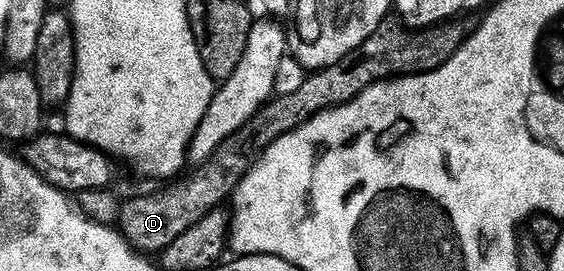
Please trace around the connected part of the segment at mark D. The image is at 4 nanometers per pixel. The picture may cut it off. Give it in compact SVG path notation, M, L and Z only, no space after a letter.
M454 18L446 23L436 24L433 28L420 30L407 28L400 22L381 24L379 30L375 30L375 34L371 34L371 38L363 42L363 46L347 54L343 62L335 62L335 66L327 66L320 72L312 73L308 77L310 80L303 81L294 92L289 92L286 96L278 95L270 100L248 125L250 149L243 144L234 143L230 156L213 156L194 171L197 173L186 184L177 184L158 196L137 196L134 200L124 201L119 217L121 235L132 248L142 254L164 252L167 246L171 246L171 242L175 242L175 238L191 230L191 226L198 224L210 212L220 209L224 205L221 203L224 200L226 203L232 197L249 171L255 154L265 152L276 140L283 138L288 132L294 132L311 117L341 104L350 104L356 96L362 96L372 84L380 84L406 74L434 72L436 68L442 68L473 35L475 24L469 20L472 19Z

